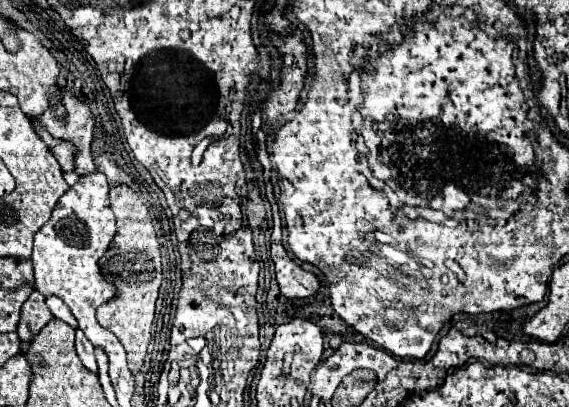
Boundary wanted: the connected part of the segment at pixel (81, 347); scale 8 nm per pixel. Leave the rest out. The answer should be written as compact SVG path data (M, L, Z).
M77 330L77 340L75 340L75 346L77 346L77 354L81 358L81 362L85 364L87 370L99 374L99 368L97 368L97 360L95 360L95 354L93 354L93 344L85 338L85 334L81 330Z

